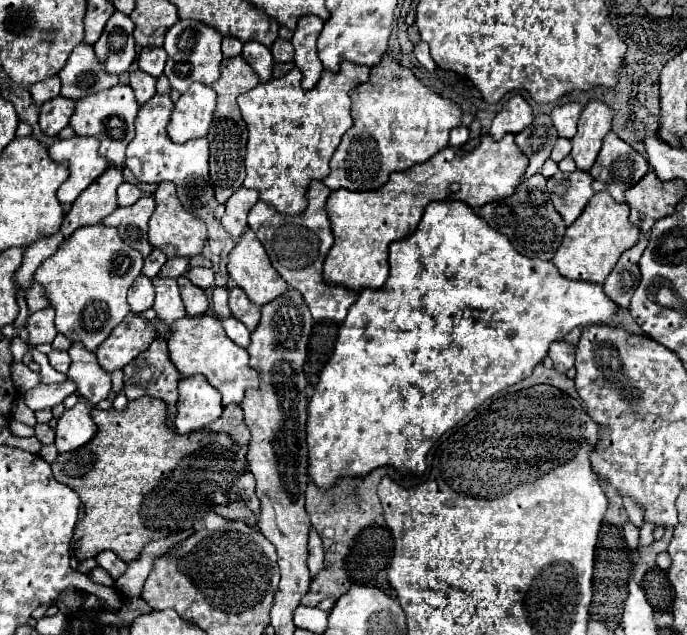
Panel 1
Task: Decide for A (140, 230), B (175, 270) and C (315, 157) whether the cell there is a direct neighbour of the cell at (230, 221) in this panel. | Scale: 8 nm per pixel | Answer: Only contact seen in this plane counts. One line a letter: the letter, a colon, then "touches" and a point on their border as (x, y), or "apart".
A: apart
B: apart
C: touches (253, 189)

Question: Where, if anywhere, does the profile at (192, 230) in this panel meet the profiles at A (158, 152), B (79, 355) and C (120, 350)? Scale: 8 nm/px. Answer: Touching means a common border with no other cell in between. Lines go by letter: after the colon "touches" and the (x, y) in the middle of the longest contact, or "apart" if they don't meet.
A: touches (177, 195)
B: apart
C: apart

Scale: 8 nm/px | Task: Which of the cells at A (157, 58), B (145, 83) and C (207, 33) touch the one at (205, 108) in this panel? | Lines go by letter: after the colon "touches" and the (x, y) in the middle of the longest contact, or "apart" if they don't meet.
A: apart
B: apart
C: touches (198, 84)

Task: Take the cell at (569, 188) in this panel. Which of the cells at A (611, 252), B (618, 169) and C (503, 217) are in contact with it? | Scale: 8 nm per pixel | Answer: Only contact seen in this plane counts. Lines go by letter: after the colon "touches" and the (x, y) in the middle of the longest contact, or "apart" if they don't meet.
A: touches (582, 211)
B: touches (593, 181)
C: touches (553, 204)

